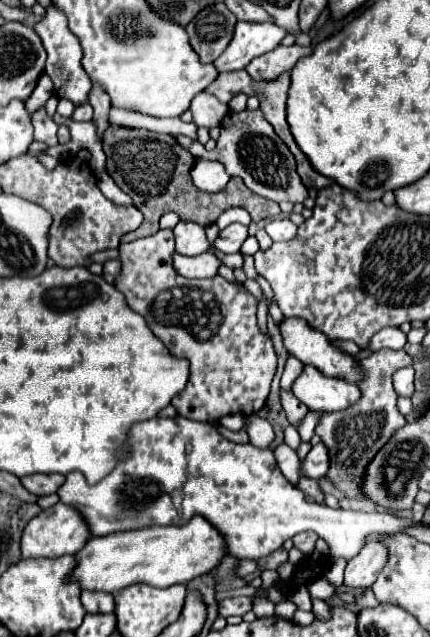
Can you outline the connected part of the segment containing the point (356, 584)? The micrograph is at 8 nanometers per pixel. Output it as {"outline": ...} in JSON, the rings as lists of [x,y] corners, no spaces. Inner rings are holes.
{"outline":[[[366,541],[362,551],[348,561],[344,573],[344,585],[354,589],[368,589],[382,573],[388,561],[388,549],[380,541]]]}

